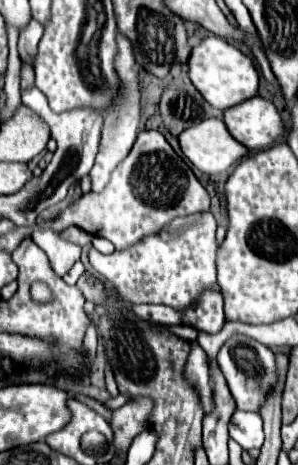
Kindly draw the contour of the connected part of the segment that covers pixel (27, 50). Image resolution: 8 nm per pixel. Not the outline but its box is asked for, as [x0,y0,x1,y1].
[18,18,42,64]

